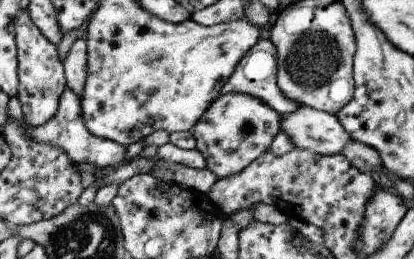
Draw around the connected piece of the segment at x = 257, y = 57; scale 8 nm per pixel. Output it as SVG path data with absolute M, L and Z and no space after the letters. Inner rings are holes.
M261 39L254 45L254 49L250 49L250 52L246 53L245 59L237 67L237 72L234 73L233 77L230 77L225 88L222 89L222 95L248 93L259 101L265 102L270 109L276 110L280 115L296 112L300 107L299 103L293 98L286 97L277 87L277 61L277 49L274 43L268 39Z

